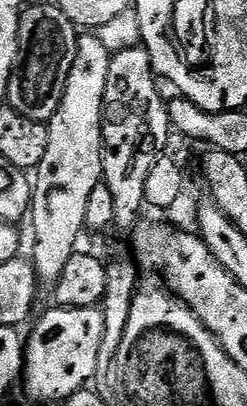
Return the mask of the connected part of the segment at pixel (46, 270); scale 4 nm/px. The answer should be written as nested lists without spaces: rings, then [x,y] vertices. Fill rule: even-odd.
[[[87,31],[80,36],[77,55],[73,58],[73,71],[69,71],[69,83],[65,83],[61,107],[57,107],[57,115],[53,115],[47,125],[49,147],[45,151],[45,159],[41,159],[38,169],[33,173],[29,210],[29,222],[31,221],[32,227],[35,228],[35,246],[32,247],[29,257],[35,266],[40,290],[43,291],[54,290],[69,259],[76,253],[78,245],[75,244],[78,243],[79,236],[85,233],[85,207],[89,204],[89,195],[93,187],[97,187],[103,179],[103,100],[112,56],[105,43],[101,43],[101,39],[94,32]]]

